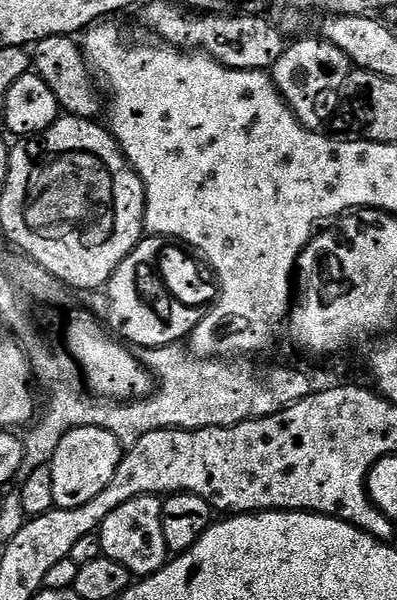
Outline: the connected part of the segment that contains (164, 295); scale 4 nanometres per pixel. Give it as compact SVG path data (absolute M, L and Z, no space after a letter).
M145 236L109 279L106 286L109 321L107 324L111 332L123 338L129 346L140 345L139 348L145 350L183 342L204 317L205 310L196 308L204 301L204 288L207 287L208 281L188 262L188 257L183 251L185 252L179 244L169 243L163 237Z

